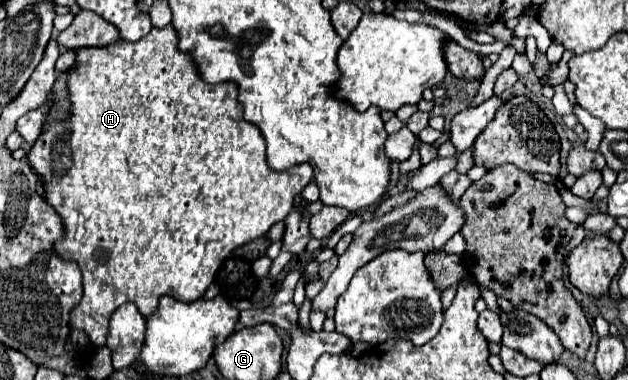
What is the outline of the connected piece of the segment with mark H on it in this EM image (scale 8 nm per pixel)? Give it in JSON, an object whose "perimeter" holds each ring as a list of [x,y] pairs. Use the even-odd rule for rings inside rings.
{"perimeter":[[[169,25],[163,29],[153,27],[151,33],[143,37],[139,43],[117,41],[105,49],[103,47],[77,49],[75,65],[67,71],[67,87],[69,87],[69,103],[71,103],[69,119],[65,121],[47,119],[39,139],[33,143],[33,147],[27,153],[27,161],[31,169],[35,171],[35,175],[41,177],[45,183],[45,195],[43,195],[45,201],[57,211],[57,215],[63,221],[65,237],[53,243],[55,253],[61,259],[75,261],[83,273],[83,299],[71,311],[71,329],[81,329],[89,339],[89,347],[83,353],[79,353],[81,363],[87,363],[93,357],[93,353],[105,345],[105,339],[109,333],[109,319],[115,313],[115,309],[119,309],[123,303],[127,301],[135,303],[139,313],[143,317],[149,317],[155,313],[159,299],[163,295],[169,295],[177,301],[201,299],[207,287],[211,285],[217,269],[221,267],[223,259],[227,259],[227,255],[231,255],[235,247],[241,247],[257,237],[263,237],[277,221],[283,221],[289,215],[295,197],[311,183],[313,171],[311,167],[307,167],[307,163],[303,167],[293,167],[291,171],[285,171],[285,173],[277,173],[267,167],[263,137],[259,135],[259,129],[255,125],[249,125],[243,119],[243,109],[237,103],[235,85],[233,83],[219,83],[219,85],[203,83],[203,79],[197,77],[193,59],[177,49],[177,31]],[[63,135],[69,135],[69,143],[65,143],[65,149],[63,149]]]}

